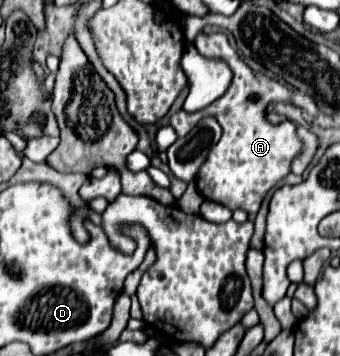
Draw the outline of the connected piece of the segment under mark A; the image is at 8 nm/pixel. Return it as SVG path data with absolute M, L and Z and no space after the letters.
M199 34L195 40L195 46L201 56L205 58L223 58L225 64L233 72L233 80L227 88L227 92L217 98L211 106L207 106L201 112L187 114L179 110L171 118L171 126L177 130L179 136L187 136L195 124L199 124L203 118L213 116L221 128L223 136L221 140L211 148L207 156L207 164L201 166L197 174L197 188L205 200L225 204L231 212L245 210L247 214L257 214L261 208L261 202L265 200L267 192L279 184L285 176L291 174L291 162L301 154L303 142L297 138L297 126L289 120L279 124L267 122L265 108L271 102L279 100L293 100L293 102L305 102L307 96L287 88L285 84L267 78L265 74L255 74L241 58L239 54L229 46L227 36L217 34Z

